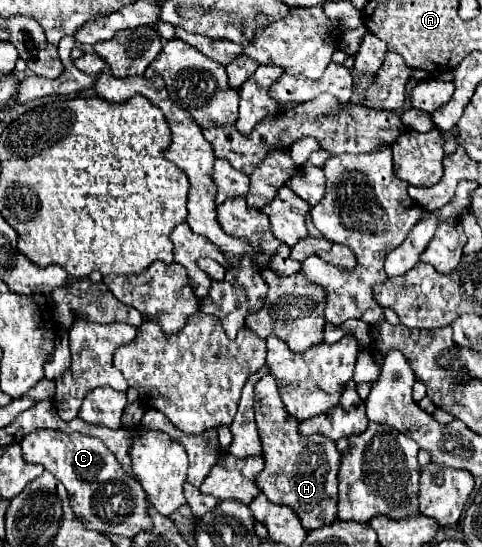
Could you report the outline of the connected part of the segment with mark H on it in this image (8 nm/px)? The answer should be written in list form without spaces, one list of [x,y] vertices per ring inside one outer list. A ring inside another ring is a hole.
[[[272,376],[258,380],[254,388],[254,412],[260,440],[264,446],[264,470],[256,476],[256,486],[274,504],[290,506],[300,518],[304,530],[316,530],[332,524],[338,518],[338,466],[340,454],[330,438],[320,434],[302,436],[296,432],[298,420],[292,418],[278,396],[278,386]]]

